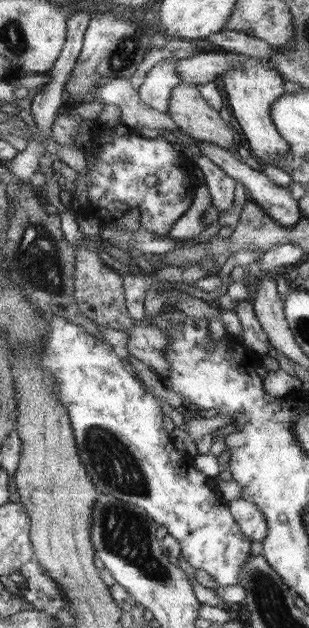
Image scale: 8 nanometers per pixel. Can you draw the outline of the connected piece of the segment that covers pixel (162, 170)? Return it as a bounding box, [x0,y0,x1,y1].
[76,122,204,235]

